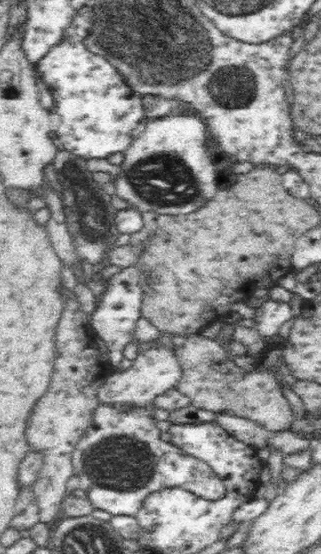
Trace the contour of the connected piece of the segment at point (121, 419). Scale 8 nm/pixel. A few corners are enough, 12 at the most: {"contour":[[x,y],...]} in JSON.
{"contour":[[100,403],[72,452],[97,510],[135,517],[149,494],[209,501],[225,483],[161,440],[155,403]]}

